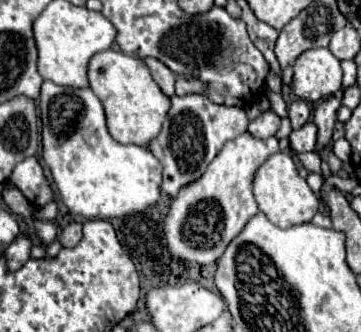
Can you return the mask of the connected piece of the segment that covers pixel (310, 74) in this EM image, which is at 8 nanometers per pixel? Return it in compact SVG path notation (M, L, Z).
M325 47L301 53L293 69L293 91L301 99L315 103L341 91L341 61Z

